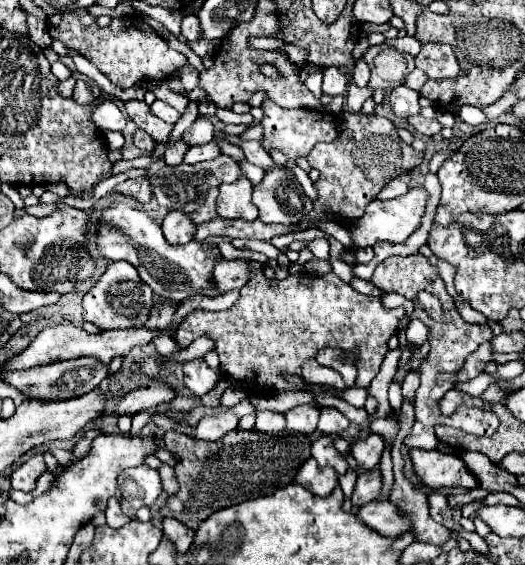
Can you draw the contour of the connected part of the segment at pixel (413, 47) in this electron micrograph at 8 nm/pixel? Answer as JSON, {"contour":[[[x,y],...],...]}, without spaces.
{"contour":[[[405,35],[401,39],[389,39],[387,45],[395,47],[395,49],[399,49],[403,53],[411,53],[413,57],[419,55],[419,51],[421,51],[421,41],[417,41],[415,37],[409,37],[409,35]]]}

